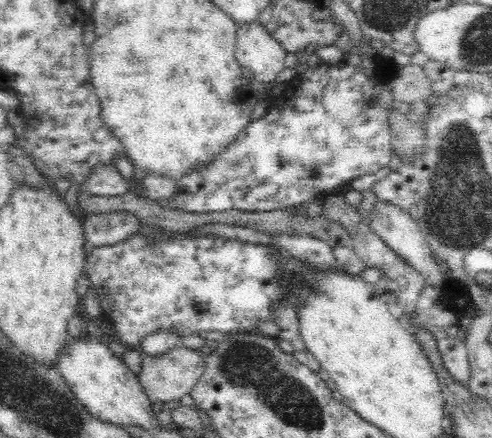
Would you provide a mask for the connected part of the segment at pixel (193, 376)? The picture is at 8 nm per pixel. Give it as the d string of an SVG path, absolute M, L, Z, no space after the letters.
M178 346L173 348L169 353L161 356L143 355L143 364L141 364L141 372L137 376L143 391L147 393L151 404L155 402L163 402L167 406L178 403L180 398L186 394L190 394L195 383L199 382L199 378L205 372L205 364L203 364L203 355L198 350Z

